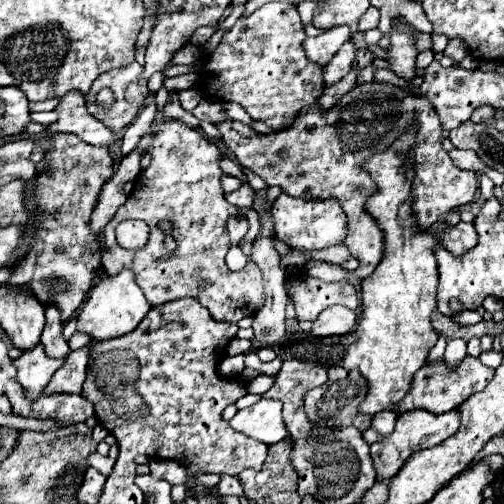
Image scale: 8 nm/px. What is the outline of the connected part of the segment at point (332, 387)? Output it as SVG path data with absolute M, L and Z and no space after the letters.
M331 366L329 368L329 380L323 386L313 388L305 394L305 412L307 412L309 420L313 420L313 422L315 420L327 420L327 424L333 424L333 426L353 424L357 430L365 432L371 426L373 416L367 416L367 414L359 412L359 404L363 402L361 400L361 390L363 390L363 400L365 400L369 384L357 370L345 370L341 366Z

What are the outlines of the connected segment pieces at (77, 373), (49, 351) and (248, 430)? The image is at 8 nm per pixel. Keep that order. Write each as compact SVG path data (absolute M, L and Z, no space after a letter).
M89 346L75 350L67 356L65 364L53 374L49 384L45 386L45 394L81 394L81 386L85 382L89 362Z
M47 306L45 314L47 314L47 324L41 334L41 344L45 348L45 354L51 358L65 358L71 350L69 350L67 340L61 334L61 330L63 330L61 312L55 306Z
M259 400L257 404L239 410L231 420L229 426L253 440L275 444L287 438L283 416L281 416L281 402L279 400Z

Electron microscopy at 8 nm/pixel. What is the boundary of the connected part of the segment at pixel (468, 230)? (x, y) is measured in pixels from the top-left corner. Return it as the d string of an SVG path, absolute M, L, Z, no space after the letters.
M459 222L457 226L445 228L441 244L443 244L443 248L447 248L453 256L461 256L461 254L469 252L469 250L477 244L477 232L475 232L473 224Z

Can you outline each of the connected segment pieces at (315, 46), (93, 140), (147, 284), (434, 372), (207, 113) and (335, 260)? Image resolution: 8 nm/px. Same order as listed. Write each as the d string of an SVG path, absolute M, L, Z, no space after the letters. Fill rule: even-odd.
M337 26L337 28L331 28L327 30L325 34L321 36L315 36L315 38L307 38L305 40L305 52L307 52L307 58L319 66L325 66L333 54L345 44L351 40L351 32L349 32L349 26Z
M67 92L65 96L61 96L55 112L57 112L57 122L47 126L45 136L53 132L71 132L95 146L111 148L115 144L115 138L111 136L111 132L93 116L89 116L85 98L81 92Z
M179 120L157 124L151 134L153 142L147 146L151 164L137 176L129 200L117 210L117 214L101 234L103 270L109 276L115 276L123 268L133 270L135 282L141 286L151 306L161 306L169 300L193 296L209 308L215 320L239 322L245 316L253 316L257 310L261 310L261 304L265 300L261 282L263 276L254 262L247 262L247 266L239 272L231 272L225 264L225 254L231 248L227 218L237 212L235 206L225 200L221 188L223 170L219 168L219 148ZM129 218L143 220L151 228L149 244L141 252L127 252L115 240L117 224ZM161 222L171 224L171 234L179 246L171 256L163 246L165 230L159 228ZM199 282L205 282L209 286L201 288Z
M467 356L461 362L461 366L455 368L455 370L447 370L443 362L425 364L423 368L419 368L415 372L409 392L393 406L393 410L397 414L403 414L403 412L409 412L409 410L423 408L423 410L429 410L433 414L443 414L443 412L449 412L449 410L461 406L461 402L465 402L471 394L483 390L489 384L491 378L493 378L493 370L483 366L479 362L479 358L471 358L471 356Z
M207 100L207 102L201 102L195 110L193 110L193 114L195 114L195 118L199 118L199 120L207 120L207 122L211 122L211 124L223 124L225 120L229 120L229 116L225 114L225 110L223 110L223 104L221 102L217 102L217 100Z
M331 246L327 250L321 250L321 252L315 252L315 260L325 260L325 262L331 262L331 264L339 264L343 260L347 260L351 254L345 246Z

